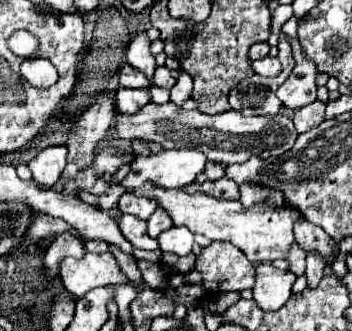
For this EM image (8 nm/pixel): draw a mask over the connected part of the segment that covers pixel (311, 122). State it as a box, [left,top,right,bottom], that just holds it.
[292,100,326,134]

